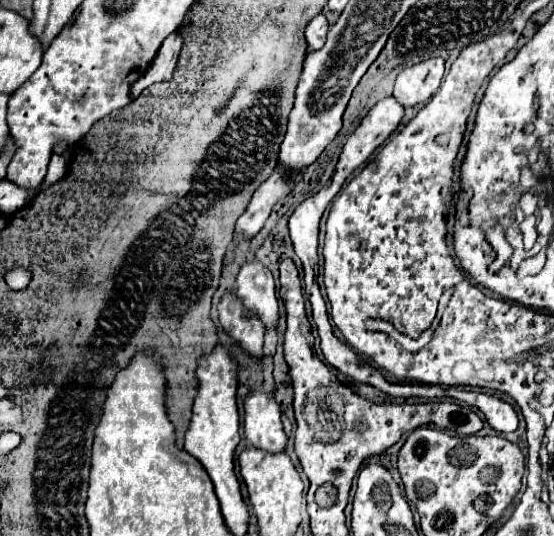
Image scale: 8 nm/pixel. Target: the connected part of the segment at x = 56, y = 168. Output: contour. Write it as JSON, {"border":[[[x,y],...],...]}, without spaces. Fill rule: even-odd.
{"border":[[[53,155],[53,157],[51,157],[51,163],[49,163],[47,177],[45,177],[45,181],[41,183],[41,187],[39,187],[37,191],[47,189],[47,185],[57,183],[57,181],[59,181],[63,175],[65,175],[65,159],[63,159],[63,155]]]}

